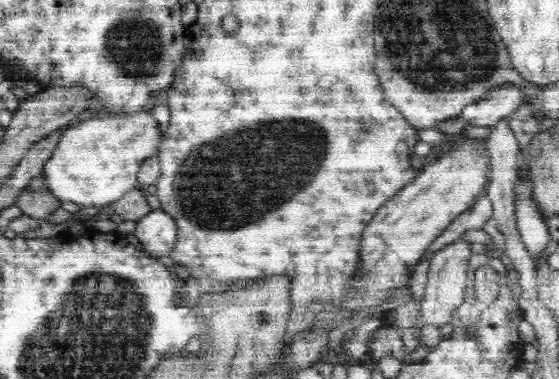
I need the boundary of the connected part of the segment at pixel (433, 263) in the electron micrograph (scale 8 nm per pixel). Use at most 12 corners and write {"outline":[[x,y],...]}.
{"outline":[[468,241],[430,257],[423,324],[440,328],[464,303]]}

